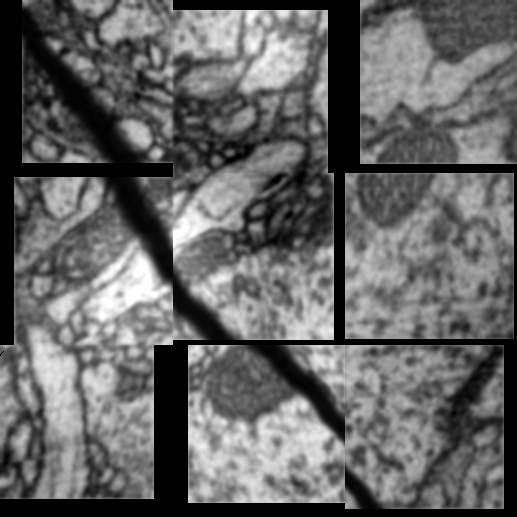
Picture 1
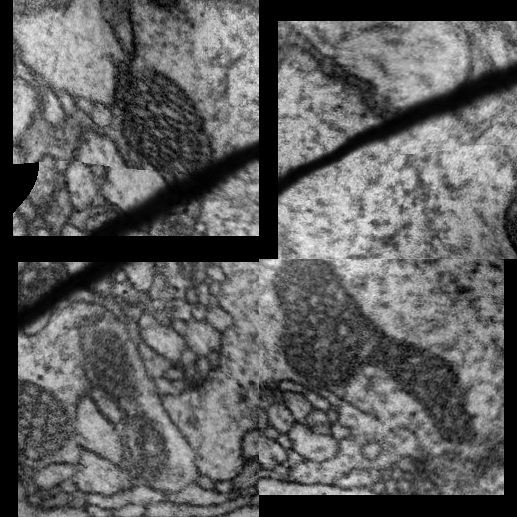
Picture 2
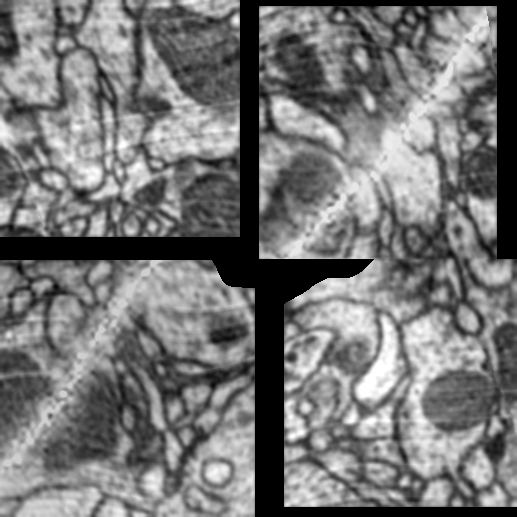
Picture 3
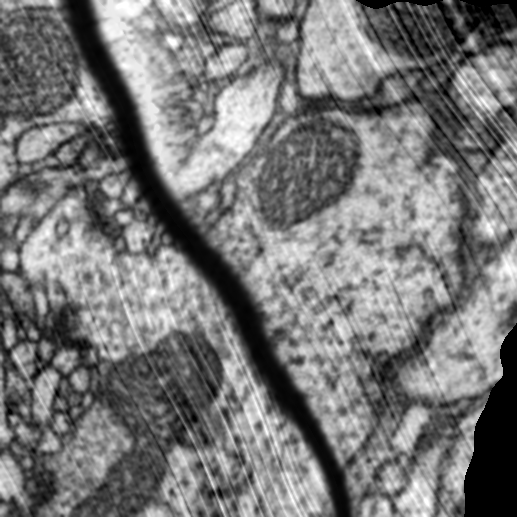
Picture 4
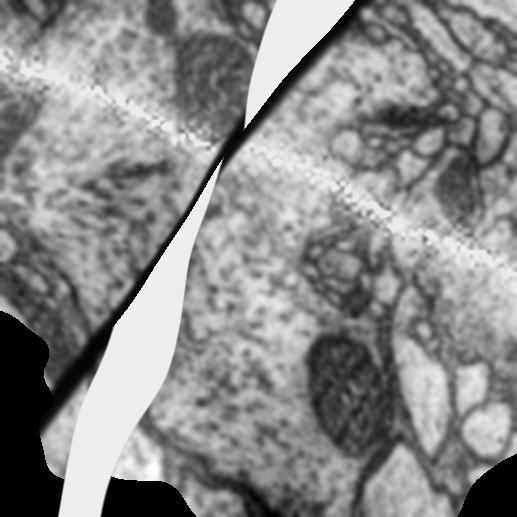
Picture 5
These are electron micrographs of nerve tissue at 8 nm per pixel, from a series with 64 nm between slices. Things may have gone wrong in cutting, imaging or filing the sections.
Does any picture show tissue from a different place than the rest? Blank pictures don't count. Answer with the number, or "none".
3

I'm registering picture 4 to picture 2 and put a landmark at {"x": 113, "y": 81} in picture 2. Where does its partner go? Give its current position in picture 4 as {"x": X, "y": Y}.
{"x": 320, "y": 103}

